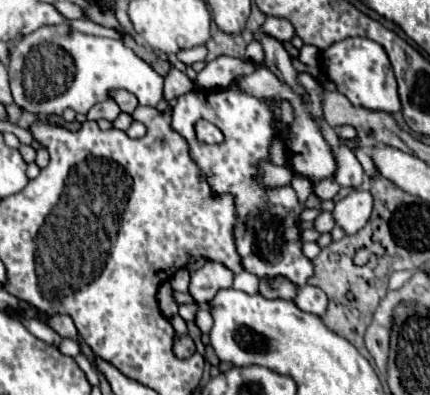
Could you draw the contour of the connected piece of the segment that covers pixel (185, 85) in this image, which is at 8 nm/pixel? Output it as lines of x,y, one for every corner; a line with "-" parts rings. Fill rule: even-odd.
173,69
165,77
165,99
173,99
173,97
179,97
179,95
185,95
191,89
193,89
193,81
185,73
181,73
177,69

